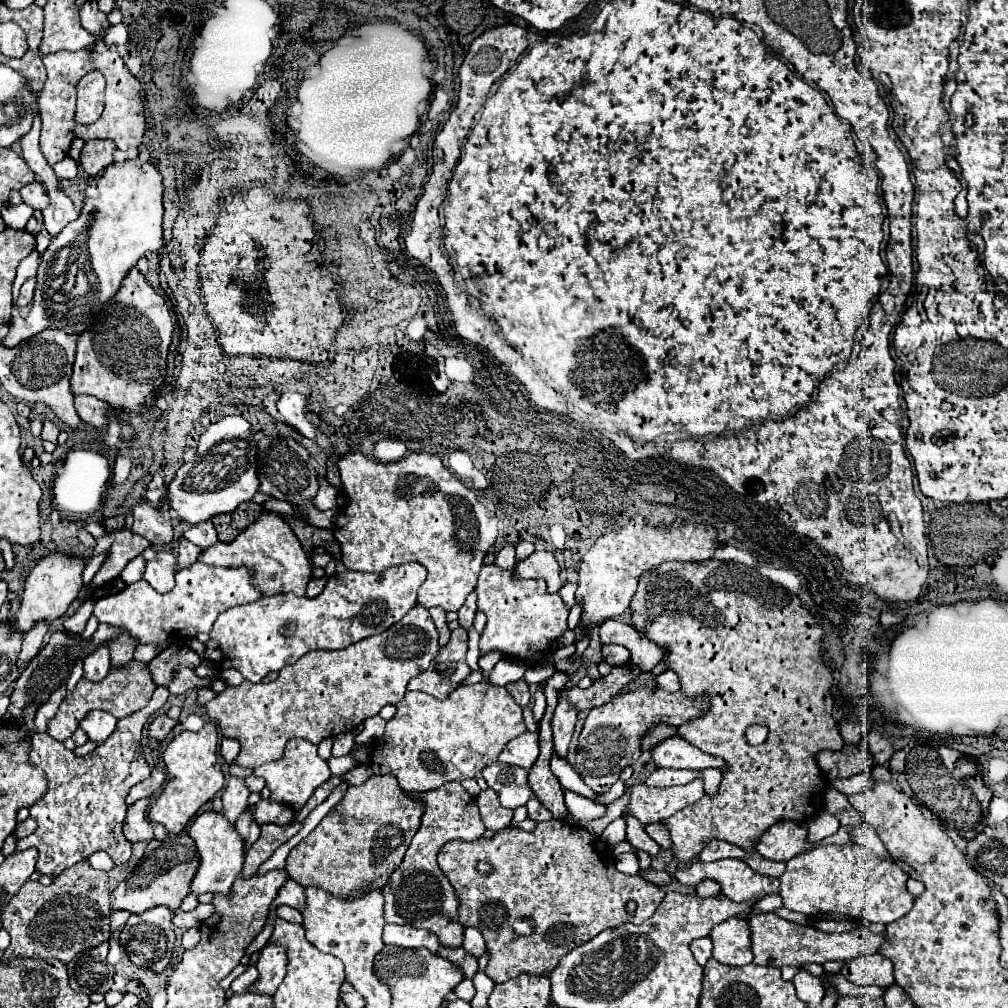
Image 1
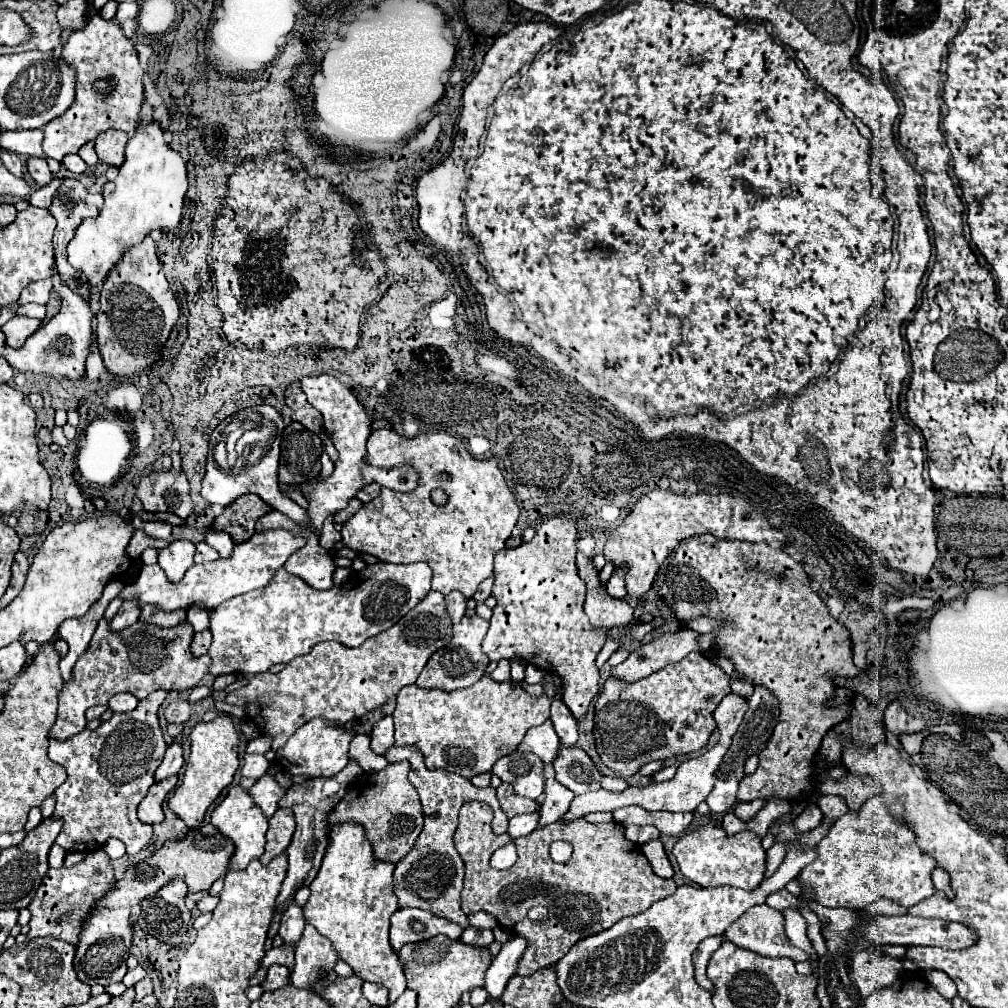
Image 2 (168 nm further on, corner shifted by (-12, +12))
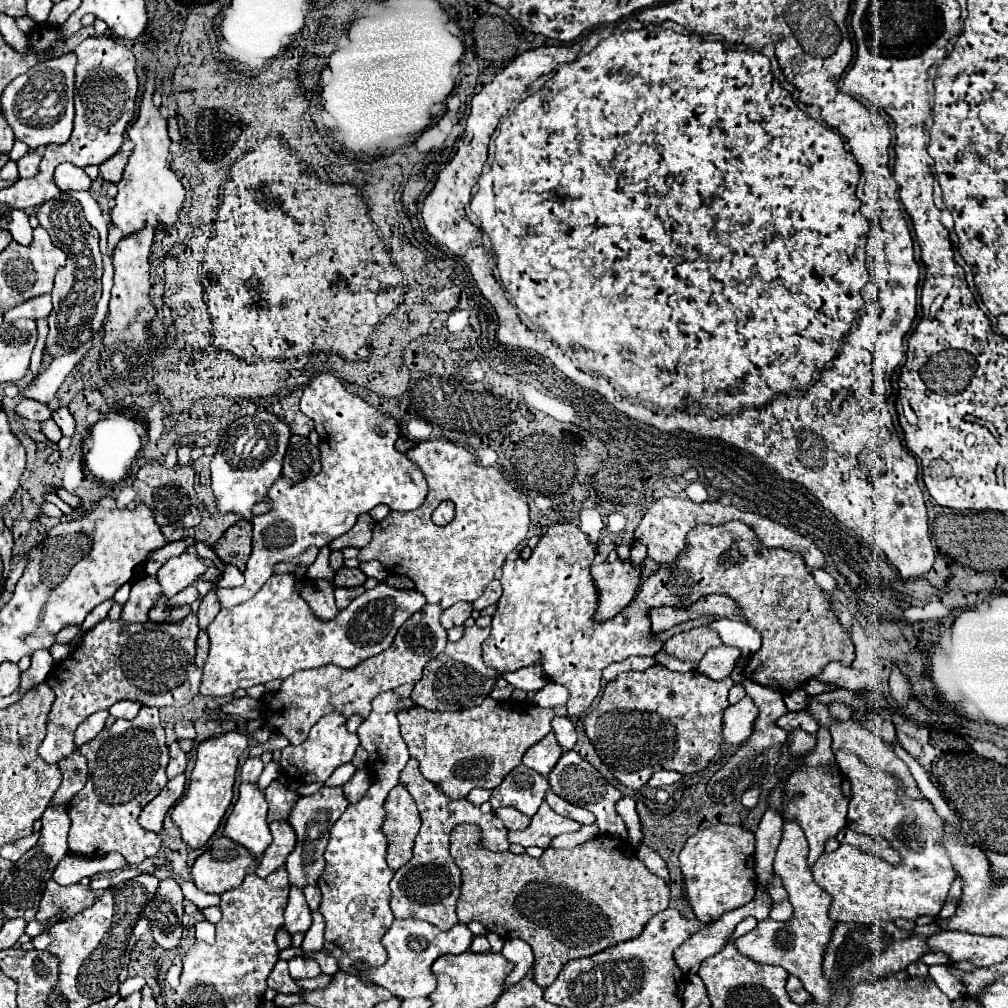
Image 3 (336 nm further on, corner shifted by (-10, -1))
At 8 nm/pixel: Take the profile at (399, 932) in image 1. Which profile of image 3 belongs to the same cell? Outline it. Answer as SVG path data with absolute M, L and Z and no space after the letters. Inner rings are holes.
M396 919L390 931L384 935L384 947L388 949L388 963L381 967L370 968L363 961L356 961L356 969L364 975L370 983L376 983L388 991L392 991L398 999L412 999L412 997L428 997L436 989L436 979L432 975L432 963L442 955L458 955L468 951L472 943L472 933L464 923L456 923L450 931L440 931L428 921L420 919Z

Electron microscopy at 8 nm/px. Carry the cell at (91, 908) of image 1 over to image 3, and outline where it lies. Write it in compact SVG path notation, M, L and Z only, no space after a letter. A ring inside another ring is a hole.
M50 879L46 883L44 897L40 901L40 909L36 913L36 919L48 921L58 913L64 913L64 919L68 919L68 915L76 915L76 913L84 911L86 907L90 907L90 903L94 903L96 897L98 897L98 893L90 891L88 885L74 883L74 885L62 887Z

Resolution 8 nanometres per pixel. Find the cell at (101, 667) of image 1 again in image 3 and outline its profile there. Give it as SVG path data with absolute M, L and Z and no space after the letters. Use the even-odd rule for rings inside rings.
M144 577L138 583L132 585L130 599L124 603L122 617L124 621L148 621L148 611L156 603L156 599L162 595L160 583L156 577Z

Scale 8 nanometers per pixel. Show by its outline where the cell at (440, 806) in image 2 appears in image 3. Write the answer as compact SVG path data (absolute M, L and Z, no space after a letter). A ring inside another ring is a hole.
M410 759L406 767L400 773L400 783L408 789L408 793L414 797L422 827L418 831L416 843L414 843L414 855L412 859L400 867L394 873L394 879L390 883L392 887L392 899L390 907L396 919L424 919L438 929L452 929L454 923L458 923L456 917L456 901L460 897L460 869L456 867L454 859L450 857L450 831L458 823L478 823L480 827L480 845L490 851L506 851L510 847L506 835L508 829L502 825L502 821L494 813L482 813L480 807L472 805L468 799L450 799L442 793L440 787L430 783L422 777L416 759Z

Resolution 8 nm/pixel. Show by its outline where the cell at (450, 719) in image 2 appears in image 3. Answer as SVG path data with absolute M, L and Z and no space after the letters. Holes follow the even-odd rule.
M492 697L484 699L480 707L470 707L458 713L432 713L424 711L422 707L414 707L412 711L402 711L400 715L400 733L408 745L410 757L418 759L422 775L440 785L442 791L452 797L466 797L474 787L482 789L496 789L504 777L520 765L522 755L540 739L544 739L552 731L552 721L554 711L552 709L542 709L536 707L534 703L510 703L510 701L494 701Z

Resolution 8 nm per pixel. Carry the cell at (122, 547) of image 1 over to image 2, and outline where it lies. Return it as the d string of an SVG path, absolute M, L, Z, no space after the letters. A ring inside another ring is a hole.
M144 522L144 524L142 524L142 532L144 532L148 538L162 538L162 540L170 540L172 526L170 526L170 524L166 524L166 522Z

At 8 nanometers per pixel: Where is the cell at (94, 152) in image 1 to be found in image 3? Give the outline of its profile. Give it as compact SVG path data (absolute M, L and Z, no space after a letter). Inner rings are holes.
M120 149L116 155L112 155L108 161L100 165L100 175L110 183L118 183L122 179L122 171L128 163L128 157L130 157L130 151Z

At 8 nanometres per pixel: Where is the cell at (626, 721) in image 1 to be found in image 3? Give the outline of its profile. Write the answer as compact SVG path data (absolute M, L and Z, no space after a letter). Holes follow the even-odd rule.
M654 665L652 669L640 673L638 671L622 673L606 685L598 707L584 717L586 735L592 741L602 763L626 787L632 789L644 787L650 781L650 777L660 769L678 771L682 775L700 773L714 759L714 755L718 753L724 741L722 715L730 705L728 703L730 687L732 687L730 677L722 681L712 681L698 671L678 673L678 671L668 671L666 667L660 665Z

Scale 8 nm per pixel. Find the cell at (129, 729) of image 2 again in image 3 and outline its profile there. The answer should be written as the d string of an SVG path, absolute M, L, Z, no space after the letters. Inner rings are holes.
M142 707L134 719L118 719L78 751L88 759L88 781L66 805L72 819L68 835L70 853L96 859L110 851L118 851L128 865L140 865L144 859L154 857L160 851L160 837L158 833L142 829L138 825L138 815L168 783L168 747L158 709Z

